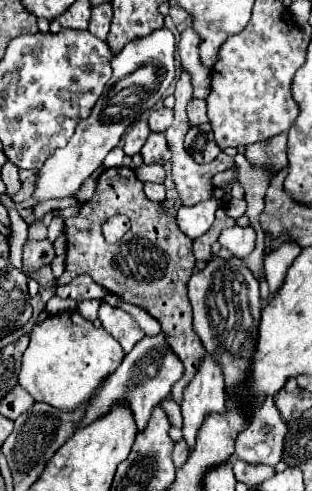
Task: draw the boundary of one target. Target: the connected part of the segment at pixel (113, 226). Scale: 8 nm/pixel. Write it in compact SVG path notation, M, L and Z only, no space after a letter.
M115 215L113 221L105 221L103 229L105 229L105 239L107 241L119 241L129 231L129 225L125 225L121 215Z

